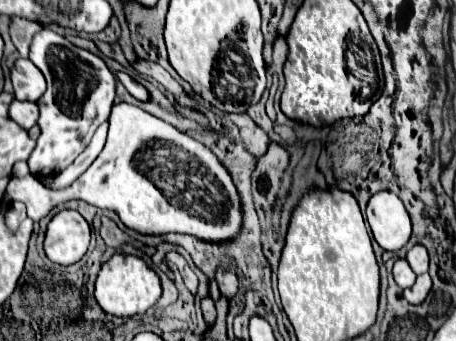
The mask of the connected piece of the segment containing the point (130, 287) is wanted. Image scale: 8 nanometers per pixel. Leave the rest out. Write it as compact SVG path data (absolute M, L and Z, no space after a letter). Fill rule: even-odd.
M114 254L100 268L94 296L98 304L102 306L102 310L108 314L136 316L136 314L144 314L150 306L158 302L158 298L162 296L162 288L160 288L160 278L156 276L156 272L142 258L132 256L132 254Z

